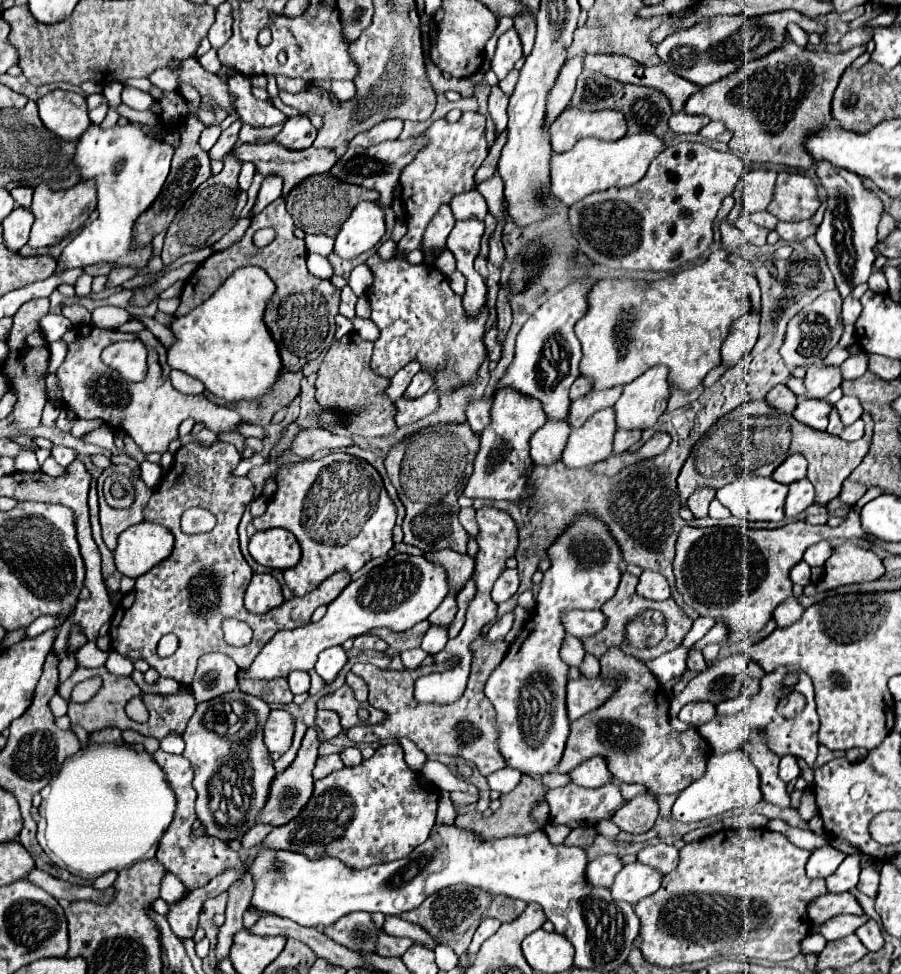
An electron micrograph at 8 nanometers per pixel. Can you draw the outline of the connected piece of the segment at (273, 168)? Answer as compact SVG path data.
M241 144L235 148L235 156L239 156L239 160L251 160L257 166L257 172L261 172L263 176L279 176L283 178L283 198L287 198L287 194L301 184L305 178L315 176L315 174L323 174L329 172L329 168L335 164L335 158L339 158L333 150L319 150L319 148L305 148L305 150L289 150L281 144Z

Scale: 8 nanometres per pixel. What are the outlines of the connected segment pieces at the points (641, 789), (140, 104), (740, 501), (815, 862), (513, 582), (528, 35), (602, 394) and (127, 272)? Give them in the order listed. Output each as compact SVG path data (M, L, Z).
M622 783L620 785L620 790L623 798L625 800L631 800L637 796L637 794L647 794L649 790L645 786L639 786L639 784L626 784Z
M131 86L123 88L121 100L123 100L123 104L127 104L133 110L149 110L153 106L153 102L155 102L155 98L151 94L141 92L137 88L131 88Z
M745 474L739 476L737 480L733 480L731 484L723 486L721 490L717 490L717 500L727 506L731 510L733 516L741 518L741 520L783 520L783 504L785 504L785 496L787 496L789 488L785 484L775 482L773 478L763 478L763 476L753 476L753 474Z
M823 846L823 848L817 848L809 862L807 862L807 876L809 878L827 878L831 876L839 864L845 860L847 854L843 854L841 850L835 850L833 846Z
M505 570L505 572L499 576L499 580L495 582L491 596L493 596L493 600L495 600L497 604L501 604L501 602L509 600L509 598L517 592L517 588L519 588L517 570Z
M517 16L513 22L515 22L515 30L523 44L523 54L529 56L533 50L533 38L535 38L535 18L533 16Z
M615 386L615 388L607 388L607 390L599 390L599 392L587 392L583 398L577 398L571 402L571 408L569 408L569 416L567 416L567 422L571 428L579 428L583 426L583 422L593 416L597 410L603 410L603 408L609 408L615 404L615 400L621 396L621 388Z
M131 267L116 268L109 273L106 287L119 287L127 280L133 278L137 272L137 269Z

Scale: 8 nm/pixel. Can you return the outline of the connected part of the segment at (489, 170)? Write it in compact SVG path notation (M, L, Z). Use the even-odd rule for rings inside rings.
M503 130L503 132L497 136L495 144L489 148L489 156L487 156L487 158L483 160L483 164L477 168L477 172L475 172L475 188L477 188L479 182L483 182L483 180L487 180L487 178L491 178L491 176L497 174L497 164L499 164L499 156L501 156L503 144L507 144L507 130Z

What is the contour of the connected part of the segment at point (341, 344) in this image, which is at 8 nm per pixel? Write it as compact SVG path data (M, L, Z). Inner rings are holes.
M357 332L343 336L341 340L333 342L327 350L319 372L317 372L317 402L321 406L337 406L349 412L347 430L355 436L363 438L381 438L397 432L395 424L395 404L383 396L383 390L389 384L389 378L375 376L371 372L370 359L373 352L373 343L363 340Z

